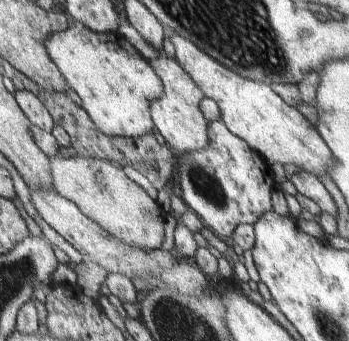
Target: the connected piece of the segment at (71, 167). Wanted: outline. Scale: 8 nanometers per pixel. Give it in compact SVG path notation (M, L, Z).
M52 156L53 187L65 199L72 201L82 213L98 223L109 235L128 246L143 251L160 250L164 243L166 214L162 207L136 183L121 167L114 167L100 158Z

